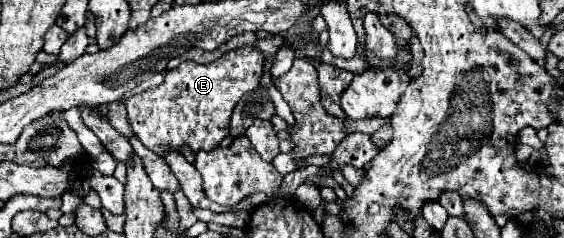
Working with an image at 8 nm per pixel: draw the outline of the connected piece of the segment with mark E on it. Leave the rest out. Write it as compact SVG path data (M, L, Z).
M249 46L225 52L211 64L197 64L193 60L181 62L165 74L161 86L135 94L125 102L135 136L159 156L167 150L167 146L179 150L183 144L187 144L193 152L215 150L227 136L229 118L239 98L259 86L263 64L265 58L261 52Z

